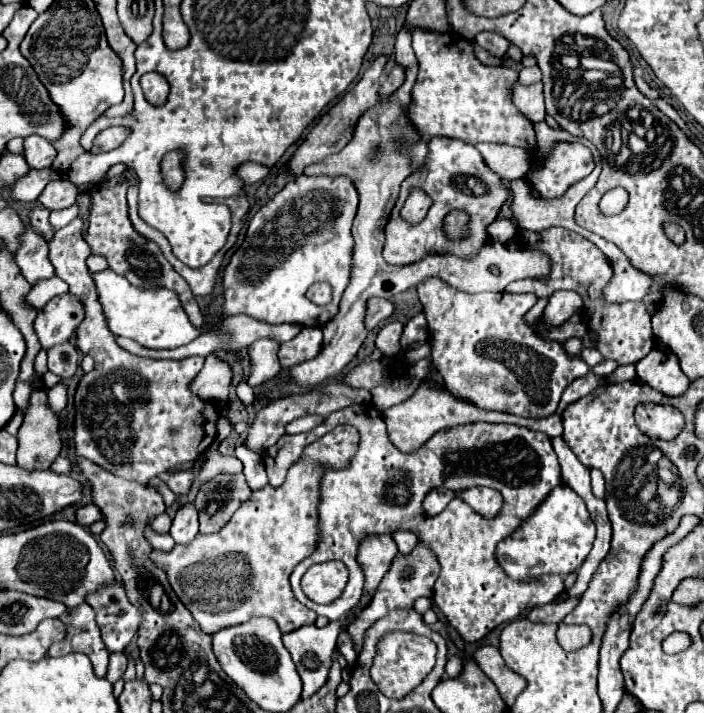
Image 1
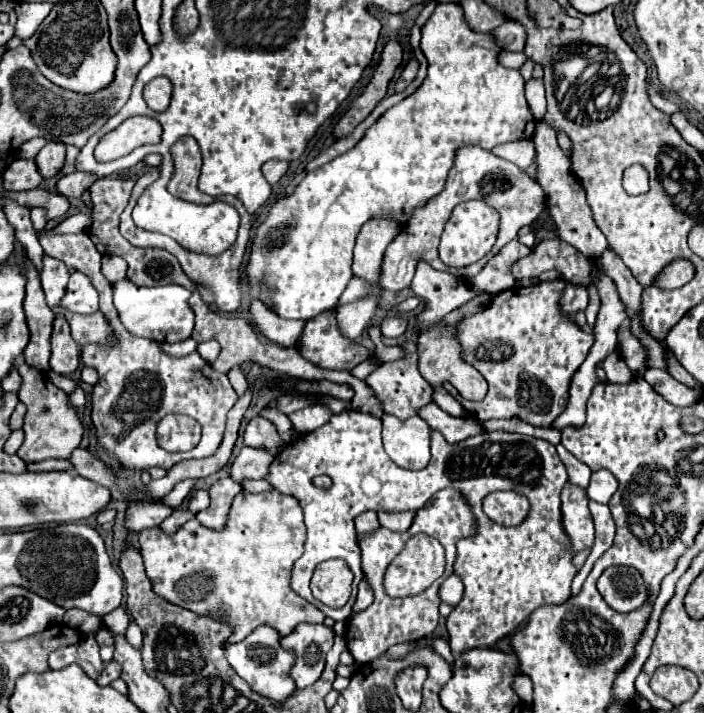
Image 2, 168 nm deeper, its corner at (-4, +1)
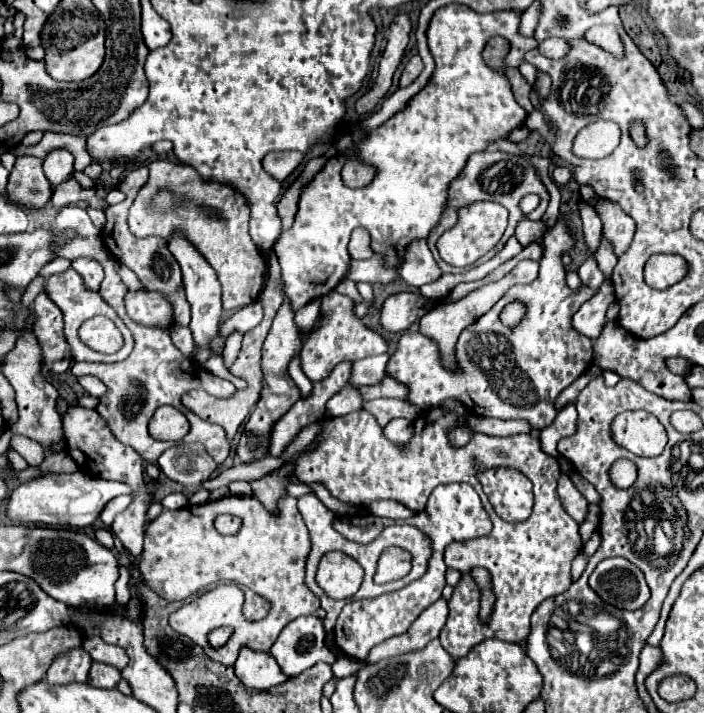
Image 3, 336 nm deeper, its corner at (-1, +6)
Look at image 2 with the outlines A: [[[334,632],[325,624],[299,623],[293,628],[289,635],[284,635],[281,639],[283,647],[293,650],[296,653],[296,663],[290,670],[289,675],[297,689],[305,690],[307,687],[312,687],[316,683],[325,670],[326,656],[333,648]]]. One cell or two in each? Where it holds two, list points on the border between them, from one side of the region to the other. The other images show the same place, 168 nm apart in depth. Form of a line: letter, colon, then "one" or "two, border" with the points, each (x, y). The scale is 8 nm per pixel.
A: one

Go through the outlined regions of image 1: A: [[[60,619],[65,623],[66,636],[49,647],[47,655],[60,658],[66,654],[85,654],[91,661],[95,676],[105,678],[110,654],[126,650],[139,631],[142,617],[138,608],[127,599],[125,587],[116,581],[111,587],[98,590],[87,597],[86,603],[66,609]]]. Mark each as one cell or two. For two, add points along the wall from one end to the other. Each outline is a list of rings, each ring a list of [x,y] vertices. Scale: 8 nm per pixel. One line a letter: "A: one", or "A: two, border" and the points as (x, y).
A: two, border (86, 603), (94, 611), (96, 626), (102, 643), (110, 653)

